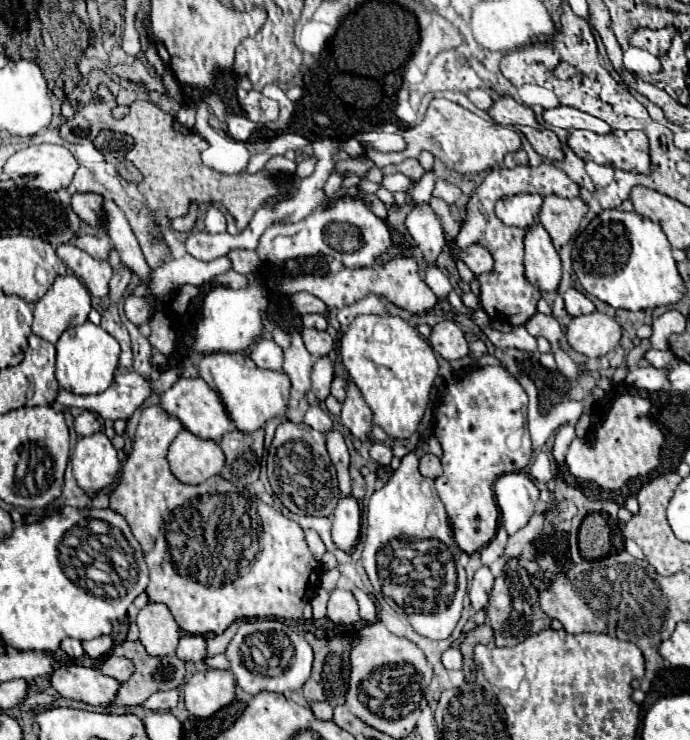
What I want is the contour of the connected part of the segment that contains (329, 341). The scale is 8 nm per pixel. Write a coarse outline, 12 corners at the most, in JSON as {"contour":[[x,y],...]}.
{"contour":[[302,329],[312,357],[328,355],[334,339],[328,331]]}

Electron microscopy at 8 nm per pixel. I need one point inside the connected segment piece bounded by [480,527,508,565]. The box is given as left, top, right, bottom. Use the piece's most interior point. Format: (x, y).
(494, 549)

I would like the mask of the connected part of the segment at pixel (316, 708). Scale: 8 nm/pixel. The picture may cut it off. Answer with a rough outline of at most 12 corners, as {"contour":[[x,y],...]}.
{"contour":[[312,703],[316,719],[330,721],[334,709],[328,703]]}

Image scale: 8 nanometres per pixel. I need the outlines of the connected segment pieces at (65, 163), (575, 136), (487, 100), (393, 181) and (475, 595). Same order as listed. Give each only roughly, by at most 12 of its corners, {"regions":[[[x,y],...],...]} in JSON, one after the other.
{"regions":[[[64,145],[16,151],[4,173],[18,187],[66,189],[78,163]],[[572,131],[568,145],[584,161],[650,173],[642,131]],[[484,89],[468,91],[468,97],[478,109],[488,109],[494,103]],[[402,173],[384,175],[382,185],[388,191],[404,191],[410,179]],[[480,567],[468,587],[470,605],[480,611],[488,603],[494,575]]]}

